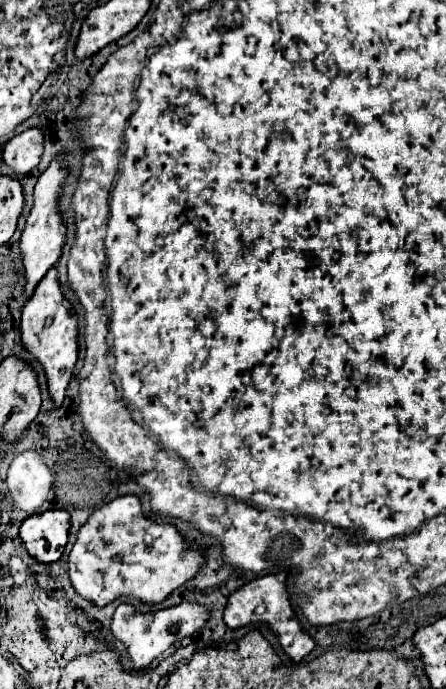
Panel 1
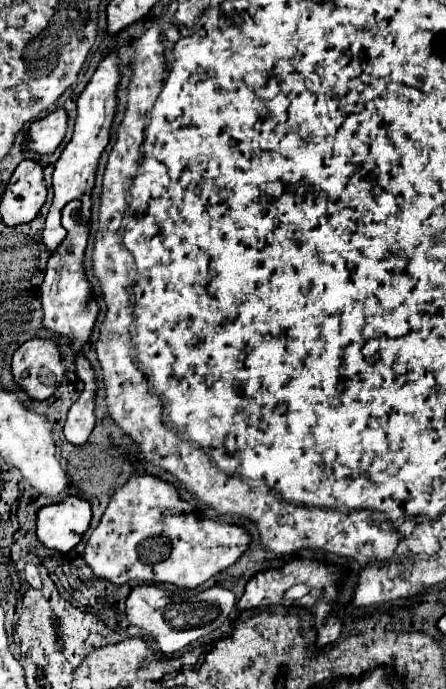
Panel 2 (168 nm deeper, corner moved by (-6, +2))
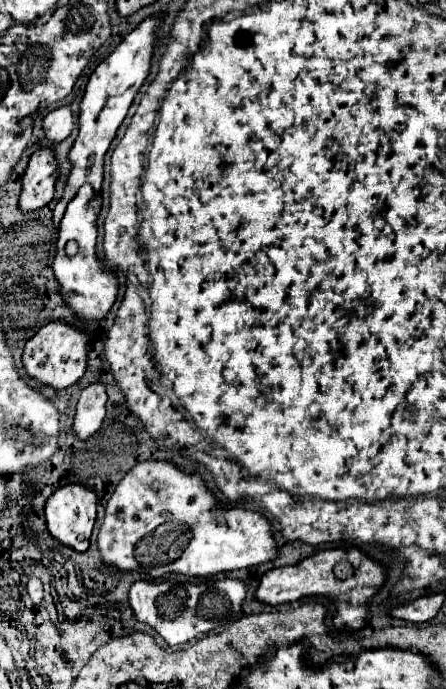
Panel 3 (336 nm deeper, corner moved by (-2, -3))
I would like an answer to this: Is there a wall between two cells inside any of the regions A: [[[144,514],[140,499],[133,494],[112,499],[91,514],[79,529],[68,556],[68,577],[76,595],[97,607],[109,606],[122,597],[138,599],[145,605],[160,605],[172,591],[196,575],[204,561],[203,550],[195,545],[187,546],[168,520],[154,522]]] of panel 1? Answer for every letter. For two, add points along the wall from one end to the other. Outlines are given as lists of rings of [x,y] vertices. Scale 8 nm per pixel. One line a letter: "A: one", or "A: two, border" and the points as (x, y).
A: one

